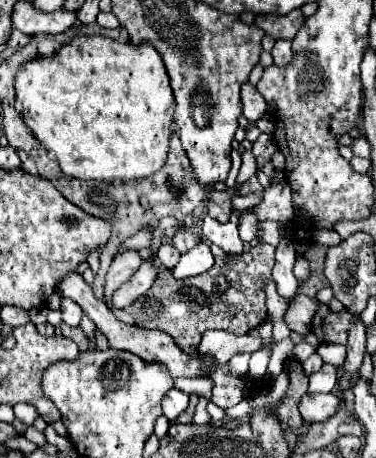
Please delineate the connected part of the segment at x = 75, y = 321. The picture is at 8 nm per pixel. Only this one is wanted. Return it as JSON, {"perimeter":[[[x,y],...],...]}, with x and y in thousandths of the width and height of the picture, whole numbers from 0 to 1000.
{"perimeter":[[[178,648],[162,653],[162,683],[168,683],[168,701],[173,701],[184,714],[210,714],[221,679],[210,675],[210,666],[199,666],[199,657],[189,657],[189,653],[178,653]]]}

